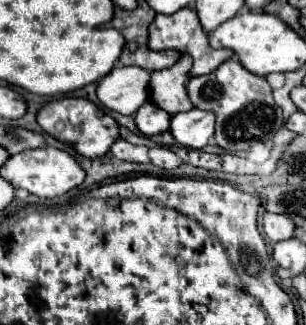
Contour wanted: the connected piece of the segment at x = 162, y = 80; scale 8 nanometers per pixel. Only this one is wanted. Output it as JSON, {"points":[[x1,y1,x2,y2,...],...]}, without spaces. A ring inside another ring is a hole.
{"points":[[183,55,173,67,151,73,151,81,149,81,151,101,157,107,165,109,169,115,177,115,193,107,185,91,185,85,189,81,191,63,193,63,191,57]]}

